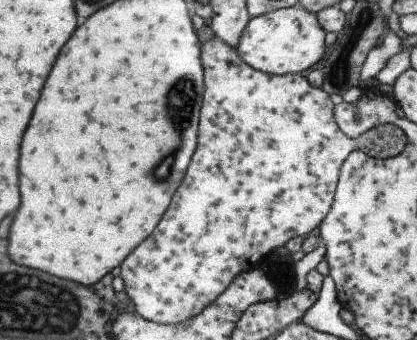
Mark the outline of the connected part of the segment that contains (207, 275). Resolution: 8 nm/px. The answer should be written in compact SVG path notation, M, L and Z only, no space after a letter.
M213 38L203 44L203 63L205 69L206 95L202 107L199 131L199 147L194 153L191 165L186 169L187 175L179 186L178 193L163 216L162 221L151 234L120 266L125 292L134 302L135 311L152 322L162 324L178 324L199 315L207 306L217 299L238 277L239 274L251 271L260 261L274 249L279 249L296 237L306 237L322 225L322 221L330 213L336 198L338 183L342 175L343 164L358 143L350 138L339 127L335 117L336 104L331 101L330 93L323 88L315 87L310 80L300 74L273 75L254 69L245 63L235 47L231 47L220 38Z

